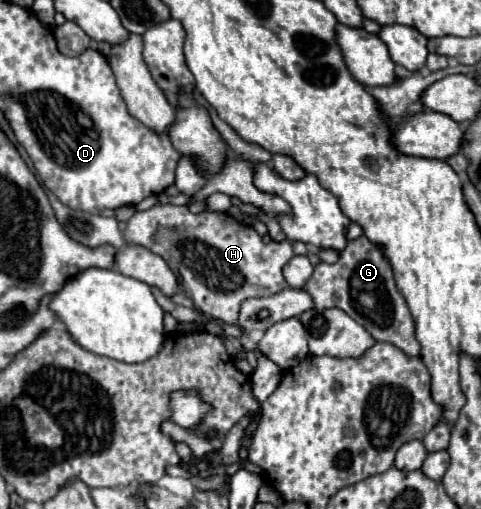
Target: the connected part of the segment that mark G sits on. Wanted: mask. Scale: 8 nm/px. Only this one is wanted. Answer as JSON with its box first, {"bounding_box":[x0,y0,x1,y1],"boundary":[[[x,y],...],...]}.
{"bounding_box":[302,235,420,357],"boundary":[[[366,235],[350,241],[336,263],[330,265],[320,261],[302,289],[312,297],[316,309],[344,309],[356,323],[368,329],[376,341],[388,341],[412,357],[420,355],[420,343],[416,341],[414,333],[414,319],[404,297],[396,289],[392,265]]]}

